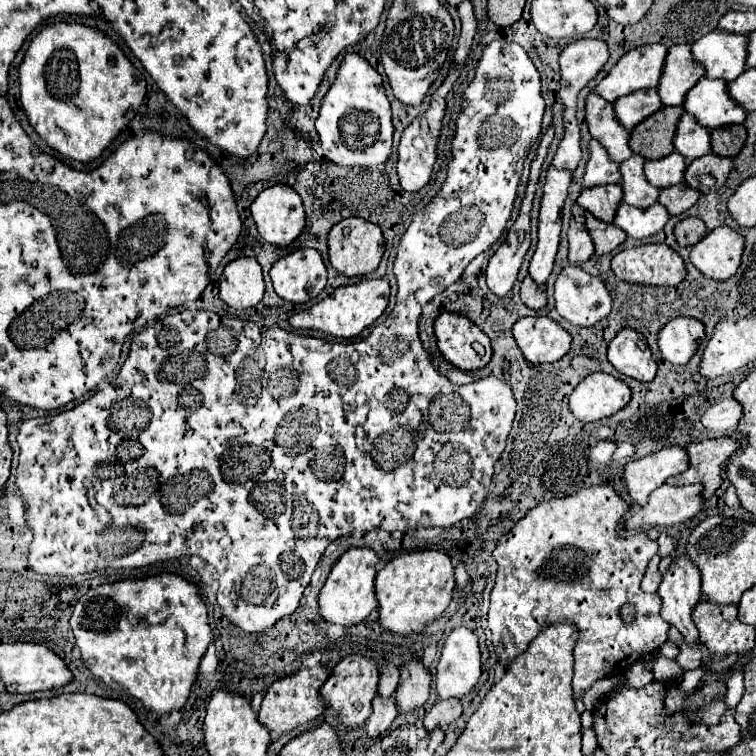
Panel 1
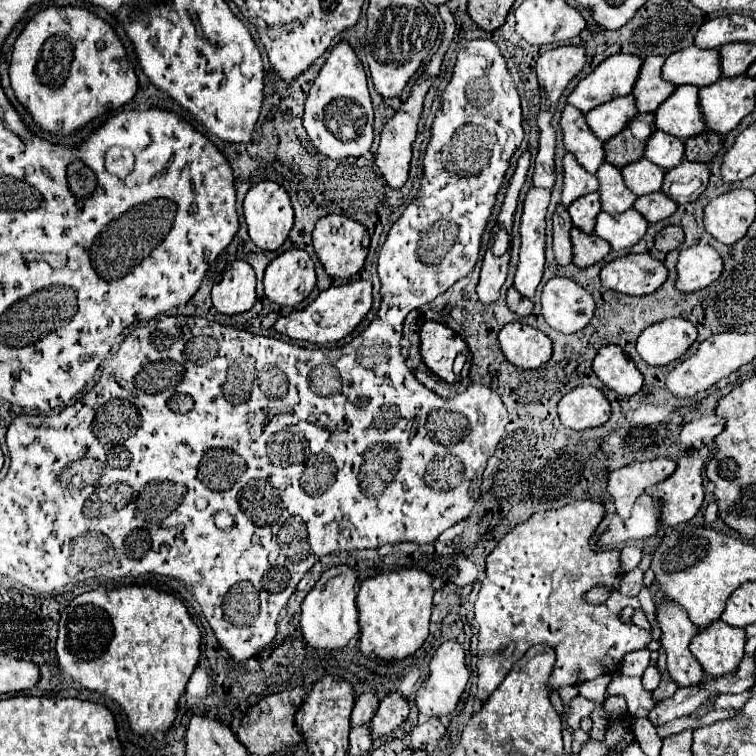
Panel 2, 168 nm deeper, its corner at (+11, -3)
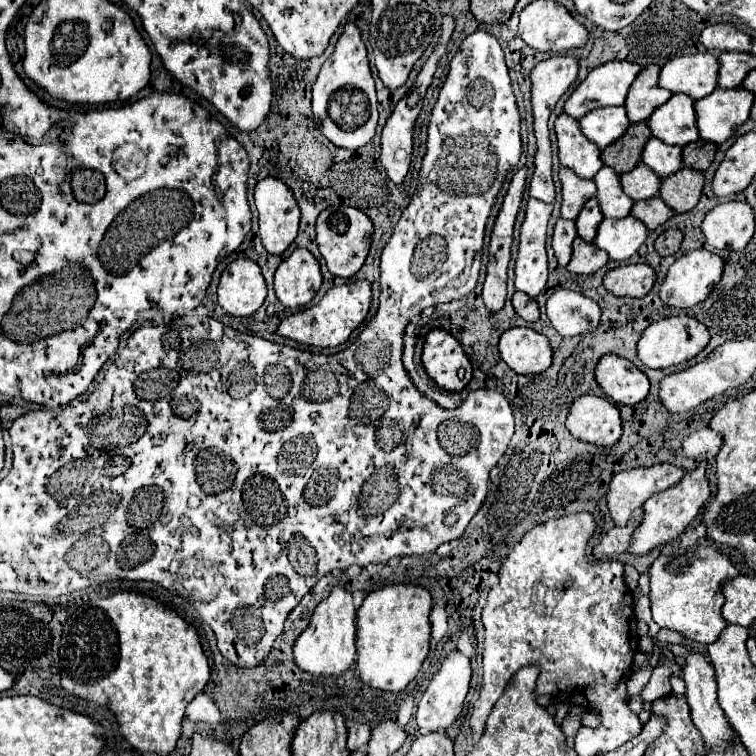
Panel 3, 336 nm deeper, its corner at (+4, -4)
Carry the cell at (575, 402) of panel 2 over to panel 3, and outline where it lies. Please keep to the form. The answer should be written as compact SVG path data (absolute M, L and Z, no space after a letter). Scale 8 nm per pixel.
M584 394L572 402L566 428L574 438L598 446L612 446L622 436L616 404L594 394Z

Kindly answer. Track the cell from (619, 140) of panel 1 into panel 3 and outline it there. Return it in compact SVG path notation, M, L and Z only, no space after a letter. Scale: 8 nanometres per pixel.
M562 112L556 118L554 130L558 138L560 164L572 168L580 178L594 178L594 174L604 166L600 160L600 148L580 132L578 120Z

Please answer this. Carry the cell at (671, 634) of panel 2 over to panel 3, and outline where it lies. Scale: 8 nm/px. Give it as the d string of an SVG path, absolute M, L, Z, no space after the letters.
M688 648L688 654L684 656L684 666L682 666L682 678L686 682L686 702L690 706L690 716L694 726L702 732L704 742L712 748L726 748L732 738L732 728L728 720L724 718L724 712L718 704L718 694L716 694L716 678L714 678L714 668L706 660L706 656L694 648Z

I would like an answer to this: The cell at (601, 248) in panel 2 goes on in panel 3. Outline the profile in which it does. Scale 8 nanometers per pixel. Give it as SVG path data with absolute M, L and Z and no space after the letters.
M580 236L574 240L574 254L570 264L566 266L570 272L574 274L592 274L596 270L600 270L602 266L606 266L608 262L608 254L604 250L600 250L596 244L588 244L584 242Z

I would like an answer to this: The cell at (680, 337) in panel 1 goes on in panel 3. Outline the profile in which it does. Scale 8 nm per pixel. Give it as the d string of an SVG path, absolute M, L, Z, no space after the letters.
M686 314L682 316L670 316L664 320L658 320L654 324L650 324L640 342L638 342L638 358L648 366L648 368L668 368L668 366L678 366L682 362L688 362L690 358L694 358L698 352L702 352L708 344L710 336L708 330L702 322L698 322L696 318L690 318Z

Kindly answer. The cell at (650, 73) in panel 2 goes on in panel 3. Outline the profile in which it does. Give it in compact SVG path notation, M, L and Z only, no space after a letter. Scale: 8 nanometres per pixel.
M646 66L632 82L628 98L624 102L630 122L648 120L658 106L670 100L672 92L658 86L658 74L660 66Z

